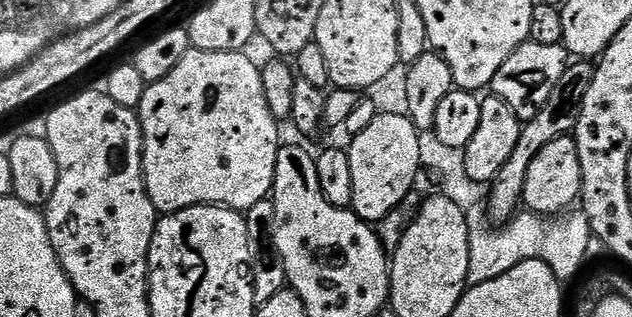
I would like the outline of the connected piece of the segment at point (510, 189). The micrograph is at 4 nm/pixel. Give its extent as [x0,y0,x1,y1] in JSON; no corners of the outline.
[486,62,595,226]

